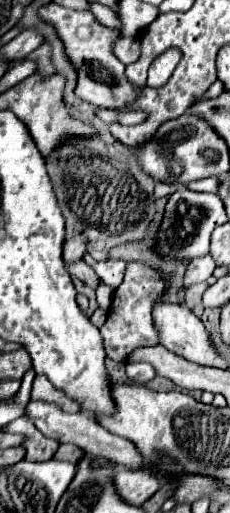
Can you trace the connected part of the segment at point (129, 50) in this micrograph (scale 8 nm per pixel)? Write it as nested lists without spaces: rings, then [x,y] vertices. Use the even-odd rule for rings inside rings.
[[[129,37],[129,39],[117,39],[117,43],[113,43],[113,53],[117,53],[117,59],[125,65],[131,65],[139,59],[141,55],[141,45],[139,45],[139,37]]]

